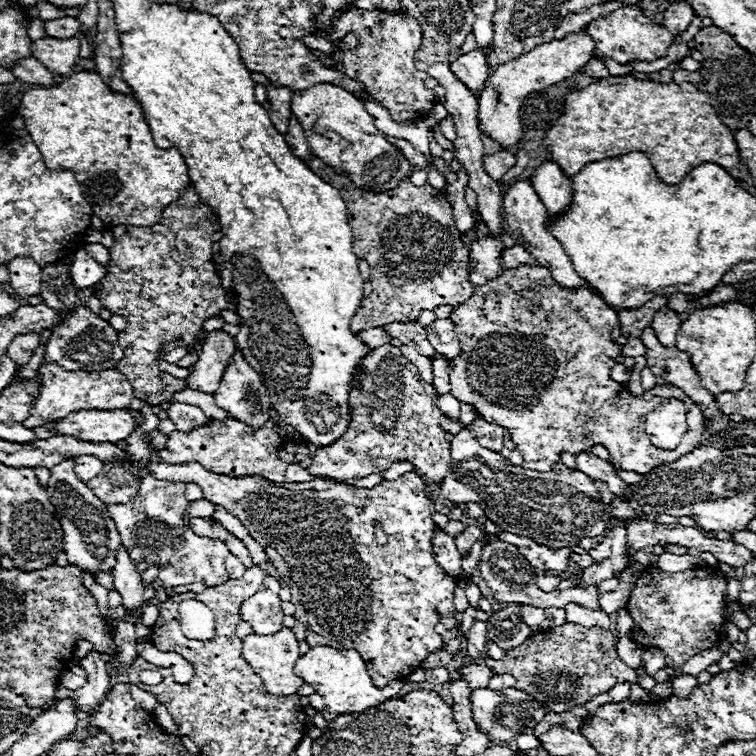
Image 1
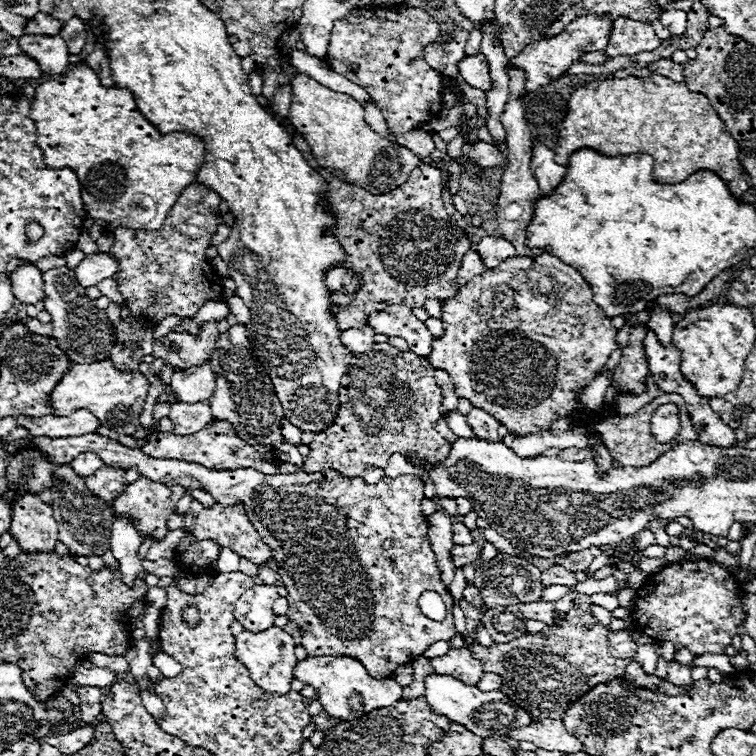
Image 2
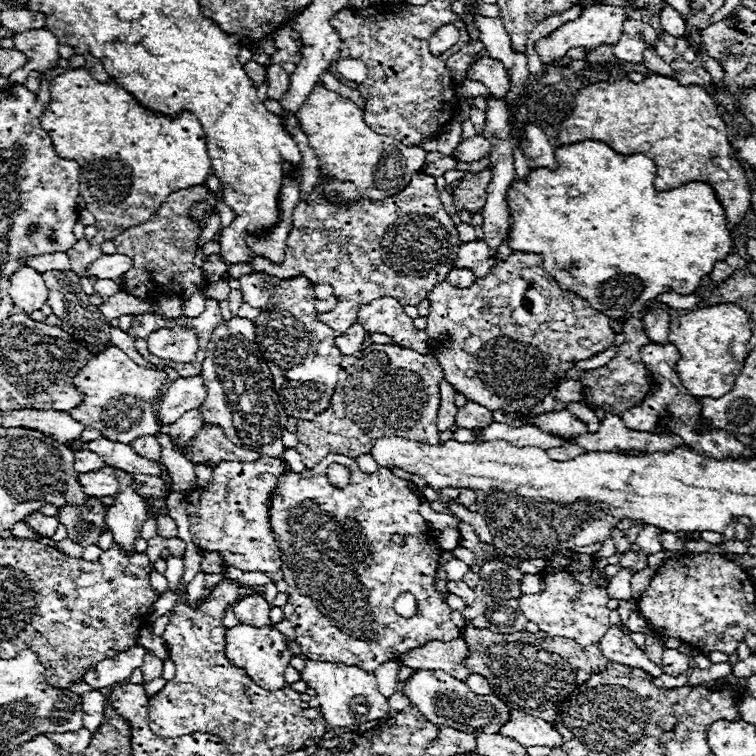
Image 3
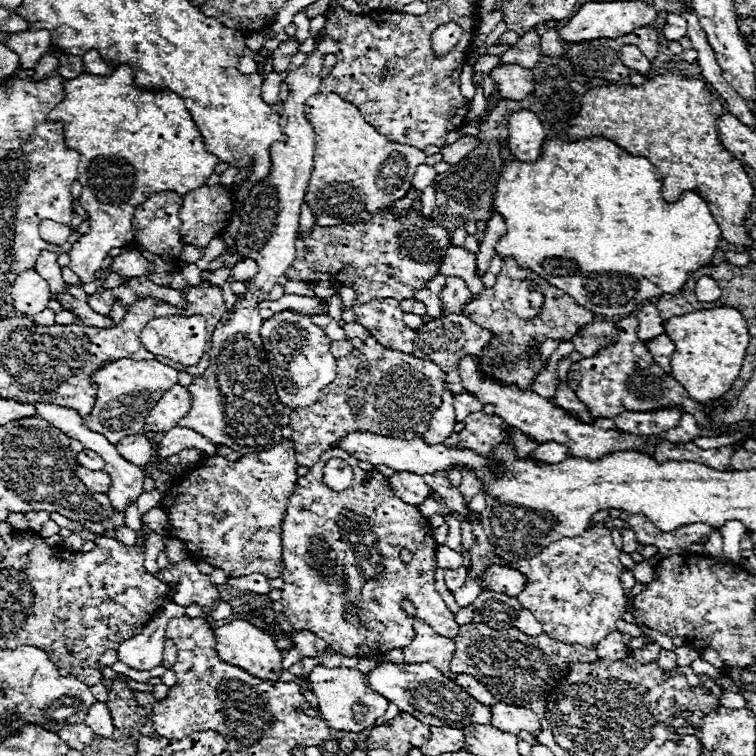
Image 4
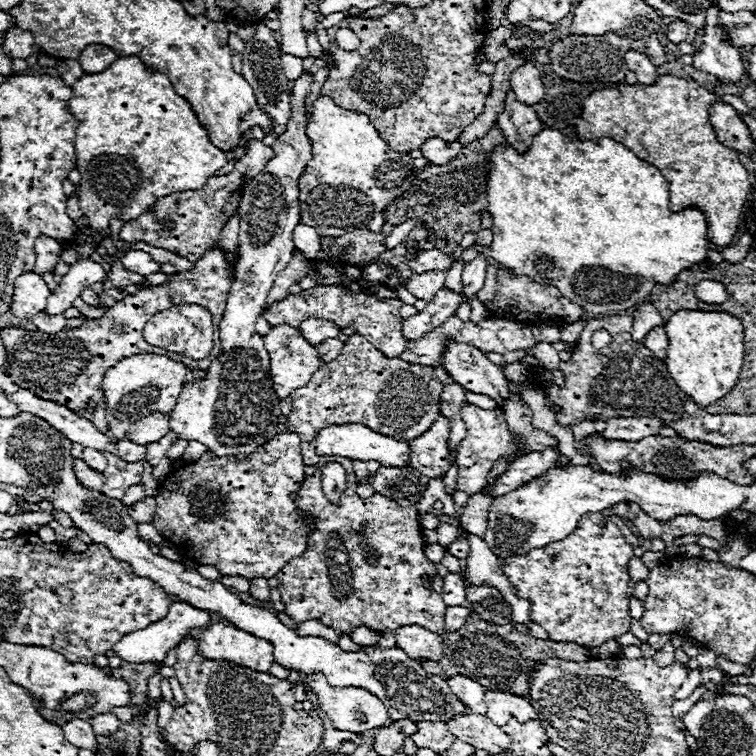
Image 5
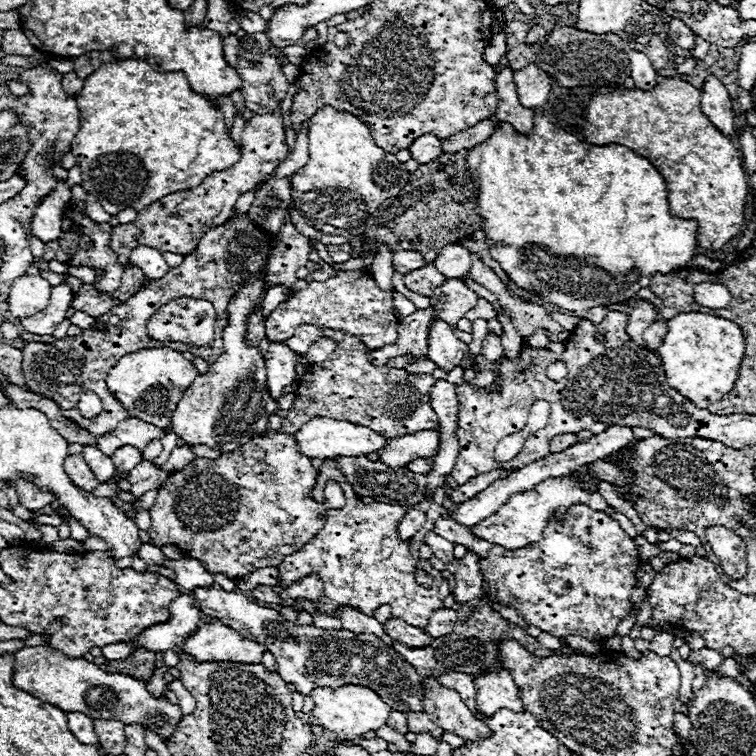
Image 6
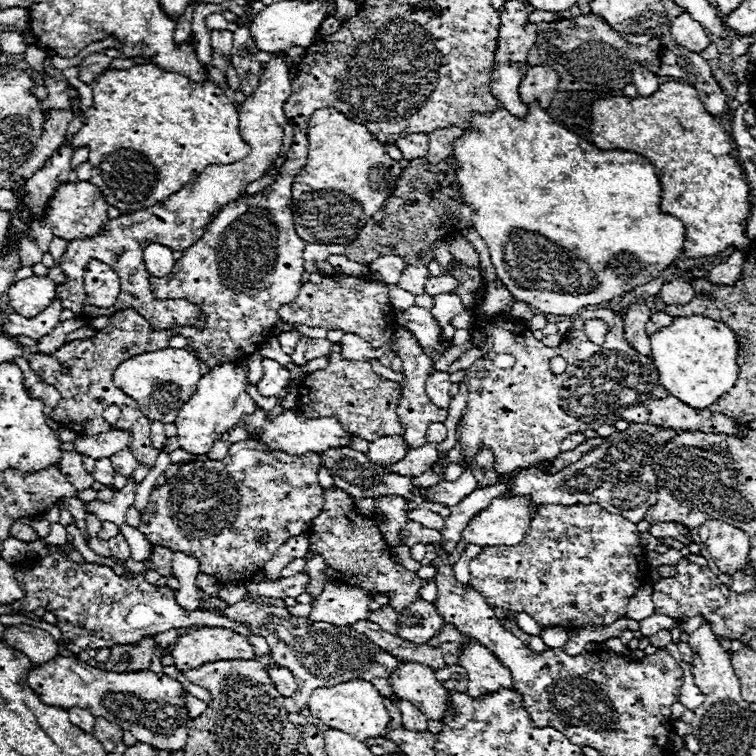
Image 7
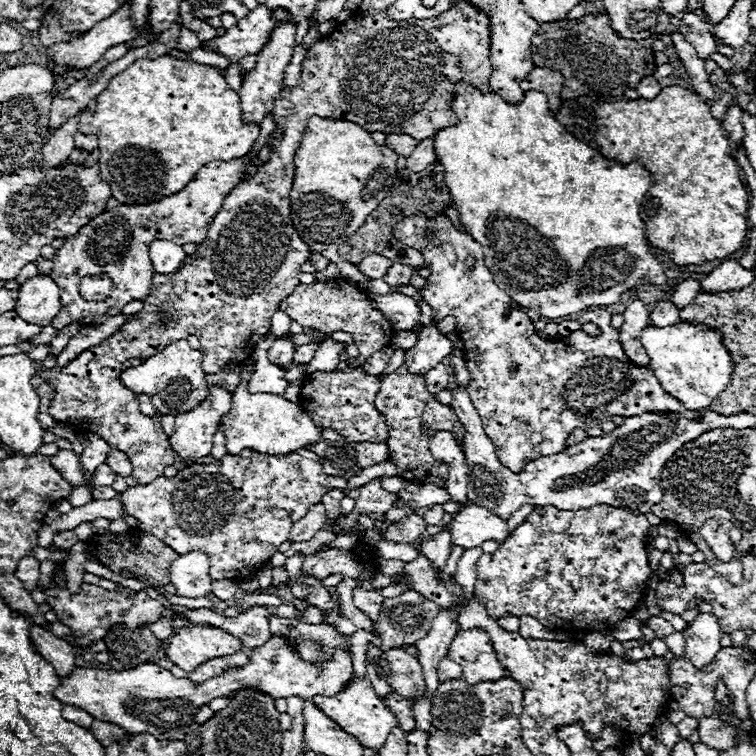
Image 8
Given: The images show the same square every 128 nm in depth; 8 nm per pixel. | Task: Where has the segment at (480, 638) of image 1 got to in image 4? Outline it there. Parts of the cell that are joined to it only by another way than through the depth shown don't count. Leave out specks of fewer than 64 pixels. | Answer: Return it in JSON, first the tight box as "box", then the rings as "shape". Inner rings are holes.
{"box":[446,566,466,592],"shape":[[[460,566],[456,570],[446,570],[446,586],[450,592],[458,590],[464,580],[466,580],[466,566]]]}

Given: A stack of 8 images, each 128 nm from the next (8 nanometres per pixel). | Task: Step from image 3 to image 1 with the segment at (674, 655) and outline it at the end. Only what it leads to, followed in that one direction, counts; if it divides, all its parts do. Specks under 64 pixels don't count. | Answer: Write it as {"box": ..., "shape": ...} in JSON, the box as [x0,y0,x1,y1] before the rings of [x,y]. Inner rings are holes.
{"box":[672,674,698,696],"shape":[[[678,674],[672,684],[674,684],[674,694],[686,696],[690,694],[690,690],[694,690],[694,686],[698,686],[698,680],[690,674]]]}

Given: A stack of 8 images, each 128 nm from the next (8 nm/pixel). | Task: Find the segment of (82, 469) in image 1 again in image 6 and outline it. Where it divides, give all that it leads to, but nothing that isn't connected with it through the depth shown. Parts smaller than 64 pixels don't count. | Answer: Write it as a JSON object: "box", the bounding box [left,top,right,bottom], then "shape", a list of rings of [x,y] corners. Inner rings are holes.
{"box":[82,446,116,482],"shape":[[[86,446],[82,450],[82,456],[86,458],[86,464],[90,466],[90,470],[94,470],[94,474],[98,474],[100,482],[106,482],[106,480],[110,480],[116,474],[116,466],[114,466],[112,458],[102,454],[98,448]]]}

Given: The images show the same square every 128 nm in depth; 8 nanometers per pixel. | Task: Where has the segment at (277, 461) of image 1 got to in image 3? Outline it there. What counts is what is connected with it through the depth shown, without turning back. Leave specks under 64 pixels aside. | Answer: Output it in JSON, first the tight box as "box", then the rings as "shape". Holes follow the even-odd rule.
{"box":[130,426,260,466],"shape":[[[202,426],[202,430],[198,430],[196,440],[186,450],[180,450],[180,452],[190,462],[208,460],[212,466],[216,466],[220,460],[224,462],[248,460],[250,462],[250,458],[260,458],[258,452],[234,446],[218,426]],[[140,436],[134,442],[130,442],[130,448],[142,458],[150,458],[150,460],[160,458],[160,444],[154,436]]]}

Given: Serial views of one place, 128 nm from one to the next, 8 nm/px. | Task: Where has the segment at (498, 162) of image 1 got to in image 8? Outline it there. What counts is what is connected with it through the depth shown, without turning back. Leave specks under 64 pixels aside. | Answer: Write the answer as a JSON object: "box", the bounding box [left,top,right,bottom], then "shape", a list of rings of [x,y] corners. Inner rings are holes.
{"box":[386,134,418,158],"shape":[[[388,134],[386,136],[386,146],[390,146],[396,154],[408,158],[414,152],[414,148],[418,146],[418,140],[408,136],[408,134]]]}

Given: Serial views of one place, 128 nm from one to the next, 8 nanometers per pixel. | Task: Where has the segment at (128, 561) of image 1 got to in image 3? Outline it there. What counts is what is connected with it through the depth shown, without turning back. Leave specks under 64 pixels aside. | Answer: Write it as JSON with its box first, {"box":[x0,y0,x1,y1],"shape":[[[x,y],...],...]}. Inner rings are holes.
{"box":[106,468,148,552],"shape":[[[114,468],[114,474],[118,476],[118,494],[114,494],[114,502],[108,508],[106,514],[106,526],[114,536],[114,542],[118,542],[126,552],[134,550],[134,540],[140,536],[142,524],[148,520],[144,498],[136,492],[134,476]]]}

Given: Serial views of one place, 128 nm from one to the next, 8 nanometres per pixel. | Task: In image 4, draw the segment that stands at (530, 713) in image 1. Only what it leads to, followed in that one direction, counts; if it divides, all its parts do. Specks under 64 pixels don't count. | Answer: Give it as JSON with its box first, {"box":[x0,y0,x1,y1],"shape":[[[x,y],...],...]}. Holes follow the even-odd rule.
{"box":[366,662,490,726],"shape":[[[382,662],[378,668],[366,674],[368,686],[382,694],[388,702],[394,702],[400,712],[414,714],[420,722],[428,726],[468,726],[470,722],[490,722],[490,708],[482,706],[470,698],[454,680],[446,678],[428,662],[424,664],[404,664],[404,670],[398,664]]]}

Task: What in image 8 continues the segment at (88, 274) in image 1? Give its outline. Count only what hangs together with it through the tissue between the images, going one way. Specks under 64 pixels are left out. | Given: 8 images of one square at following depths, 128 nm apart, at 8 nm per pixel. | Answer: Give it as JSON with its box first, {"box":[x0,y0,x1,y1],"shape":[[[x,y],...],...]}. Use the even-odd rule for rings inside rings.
{"box":[150,240,186,274],"shape":[[[154,240],[150,244],[150,258],[152,266],[160,274],[170,274],[182,266],[186,254],[180,244],[174,244],[170,240]]]}

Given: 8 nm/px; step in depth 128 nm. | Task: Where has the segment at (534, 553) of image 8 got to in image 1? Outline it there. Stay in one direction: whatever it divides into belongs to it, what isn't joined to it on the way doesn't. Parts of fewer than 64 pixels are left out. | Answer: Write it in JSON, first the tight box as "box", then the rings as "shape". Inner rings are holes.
{"box":[520,606,544,626],"shape":[[[522,606],[520,608],[520,614],[522,614],[522,620],[528,626],[538,626],[544,620],[544,610],[542,608],[536,608],[536,606]]]}

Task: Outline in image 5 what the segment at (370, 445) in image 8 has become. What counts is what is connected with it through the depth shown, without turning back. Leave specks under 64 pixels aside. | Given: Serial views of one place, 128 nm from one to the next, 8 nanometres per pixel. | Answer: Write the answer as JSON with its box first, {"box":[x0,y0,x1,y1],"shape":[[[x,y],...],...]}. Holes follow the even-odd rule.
{"box":[408,416,450,478],"shape":[[[444,416],[426,430],[426,434],[408,442],[410,446],[410,466],[428,478],[438,478],[448,472],[448,434],[450,426]]]}

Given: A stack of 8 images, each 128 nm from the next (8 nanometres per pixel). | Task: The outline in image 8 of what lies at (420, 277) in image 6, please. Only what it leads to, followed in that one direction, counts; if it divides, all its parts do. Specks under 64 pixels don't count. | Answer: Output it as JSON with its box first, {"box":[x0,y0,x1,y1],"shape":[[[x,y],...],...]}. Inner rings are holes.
{"box":[384,262,416,286],"shape":[[[394,262],[394,264],[388,268],[388,272],[386,272],[384,280],[386,280],[390,286],[410,284],[410,276],[412,276],[412,272],[414,272],[414,270],[416,270],[416,268],[408,266],[408,264],[398,264],[398,262]]]}

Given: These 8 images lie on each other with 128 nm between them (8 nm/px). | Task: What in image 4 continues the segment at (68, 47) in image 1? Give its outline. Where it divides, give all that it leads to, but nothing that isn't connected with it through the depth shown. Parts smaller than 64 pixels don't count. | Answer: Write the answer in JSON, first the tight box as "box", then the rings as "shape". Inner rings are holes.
{"box":[6,30,50,70],"shape":[[[26,30],[26,32],[16,32],[8,36],[6,46],[18,54],[20,66],[24,70],[34,68],[38,58],[50,50],[50,32],[48,30]]]}

